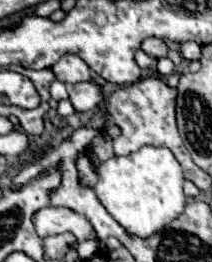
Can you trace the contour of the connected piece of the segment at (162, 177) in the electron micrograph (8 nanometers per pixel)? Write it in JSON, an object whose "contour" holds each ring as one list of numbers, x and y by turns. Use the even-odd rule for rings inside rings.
{"contour":[[144,146,128,156,112,156,98,166,100,180,96,182,96,196,112,218,130,234,150,238,166,224,178,218,186,206,182,192,184,176,178,160,166,148]]}

